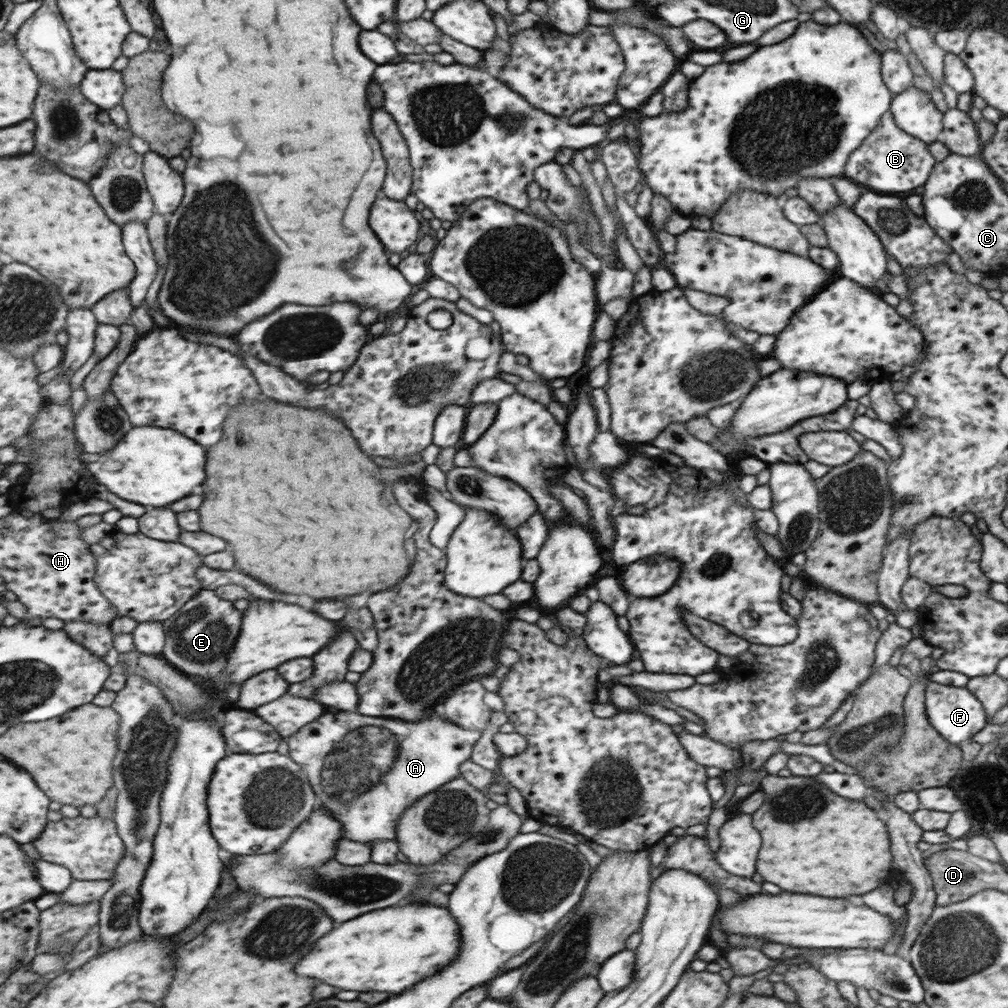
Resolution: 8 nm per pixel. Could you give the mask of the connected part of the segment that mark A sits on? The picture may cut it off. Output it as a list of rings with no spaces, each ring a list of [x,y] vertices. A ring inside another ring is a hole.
[[[433,708],[428,710],[423,720],[417,722],[407,722],[405,719],[389,722],[389,718],[369,718],[357,712],[339,712],[323,714],[317,718],[317,722],[313,722],[313,726],[305,726],[301,734],[289,738],[289,746],[293,760],[308,772],[312,787],[318,795],[317,806],[343,824],[343,838],[370,847],[375,840],[395,841],[396,826],[404,810],[420,801],[425,794],[437,790],[441,784],[459,776],[460,765],[469,760],[472,746],[479,737],[479,730],[467,731],[459,724],[441,718]]]

